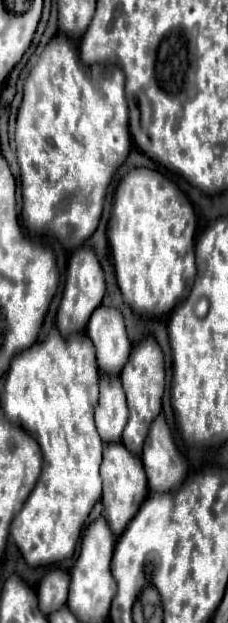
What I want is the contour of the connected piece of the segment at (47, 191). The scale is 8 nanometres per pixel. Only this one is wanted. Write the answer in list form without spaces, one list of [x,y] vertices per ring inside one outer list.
[[[55,34],[29,72],[23,102],[17,114],[17,160],[21,166],[23,222],[33,232],[51,232],[65,248],[77,248],[97,228],[107,186],[131,148],[129,108],[125,100],[125,74],[117,64],[87,66],[79,58],[77,44],[67,34]]]

